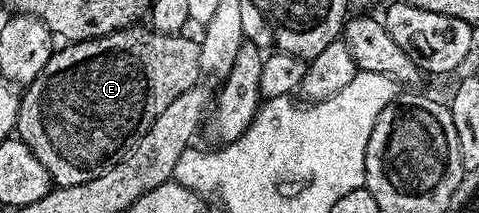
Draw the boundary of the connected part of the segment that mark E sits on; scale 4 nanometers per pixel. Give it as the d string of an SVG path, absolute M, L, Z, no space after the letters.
M140 25L126 26L102 38L86 42L70 42L54 49L43 72L24 87L21 107L17 113L16 137L39 156L39 164L47 168L58 187L81 185L103 176L113 165L119 164L131 148L155 124L163 108L187 88L202 81L201 43L196 37L180 34L158 34L152 28L140 30Z

